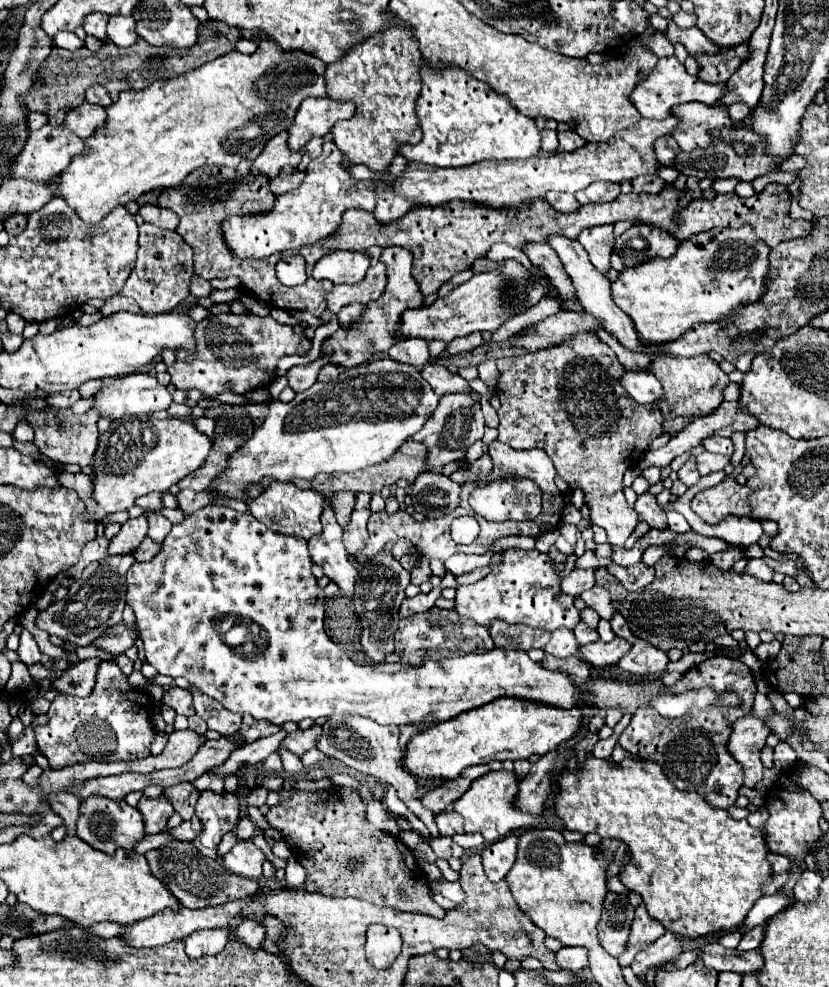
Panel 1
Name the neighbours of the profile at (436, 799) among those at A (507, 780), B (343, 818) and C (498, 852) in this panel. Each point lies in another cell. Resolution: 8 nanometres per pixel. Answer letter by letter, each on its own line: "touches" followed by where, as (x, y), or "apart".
A: touches (469, 787)
B: apart
C: apart

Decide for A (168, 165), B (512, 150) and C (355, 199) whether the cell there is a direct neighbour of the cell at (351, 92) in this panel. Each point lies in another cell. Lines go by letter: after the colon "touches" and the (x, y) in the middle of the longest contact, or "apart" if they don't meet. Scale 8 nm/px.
A: touches (324, 80)
B: touches (415, 111)
C: touches (339, 150)

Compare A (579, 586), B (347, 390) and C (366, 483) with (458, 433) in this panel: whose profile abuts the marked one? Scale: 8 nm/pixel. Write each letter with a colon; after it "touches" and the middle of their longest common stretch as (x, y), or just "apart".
A: apart
B: touches (428, 418)
C: touches (426, 449)

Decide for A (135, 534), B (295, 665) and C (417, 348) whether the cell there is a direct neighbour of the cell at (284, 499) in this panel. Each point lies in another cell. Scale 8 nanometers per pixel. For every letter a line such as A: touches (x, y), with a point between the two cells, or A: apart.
A: apart
B: touches (272, 529)
C: apart

